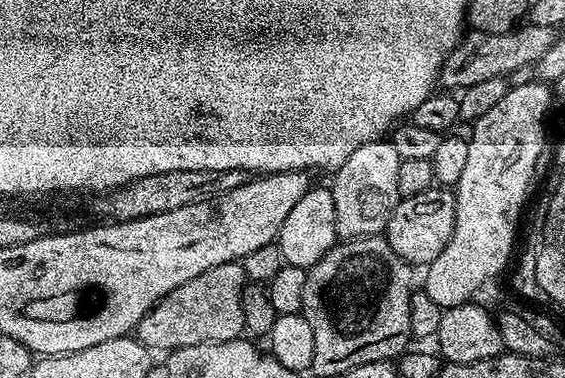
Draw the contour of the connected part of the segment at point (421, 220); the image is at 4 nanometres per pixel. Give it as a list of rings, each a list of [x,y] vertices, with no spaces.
[[[432,185],[425,189],[425,193],[400,198],[387,222],[385,238],[393,253],[397,253],[397,257],[401,257],[406,263],[426,265],[439,256],[445,245],[449,245],[449,237],[453,237],[453,225],[456,221],[454,190]]]

